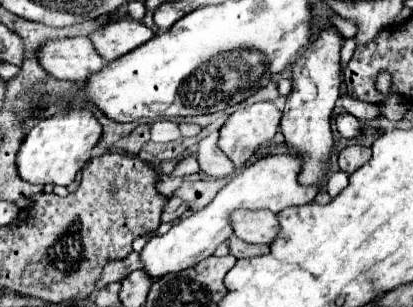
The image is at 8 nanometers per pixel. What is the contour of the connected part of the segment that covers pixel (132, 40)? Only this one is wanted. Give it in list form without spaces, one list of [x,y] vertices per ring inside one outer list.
[[[136,20],[110,22],[90,34],[94,48],[98,48],[100,56],[108,62],[118,60],[120,56],[146,44],[154,36],[156,36],[154,30],[150,30],[144,22],[136,22]]]

